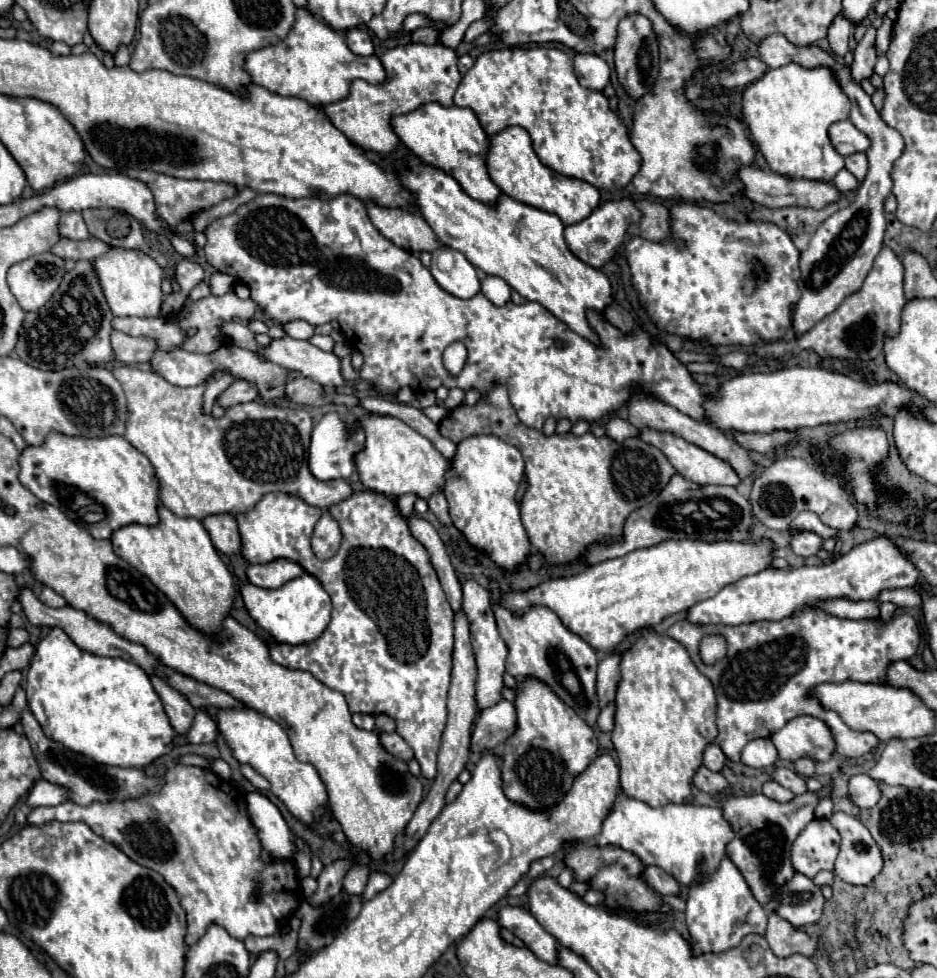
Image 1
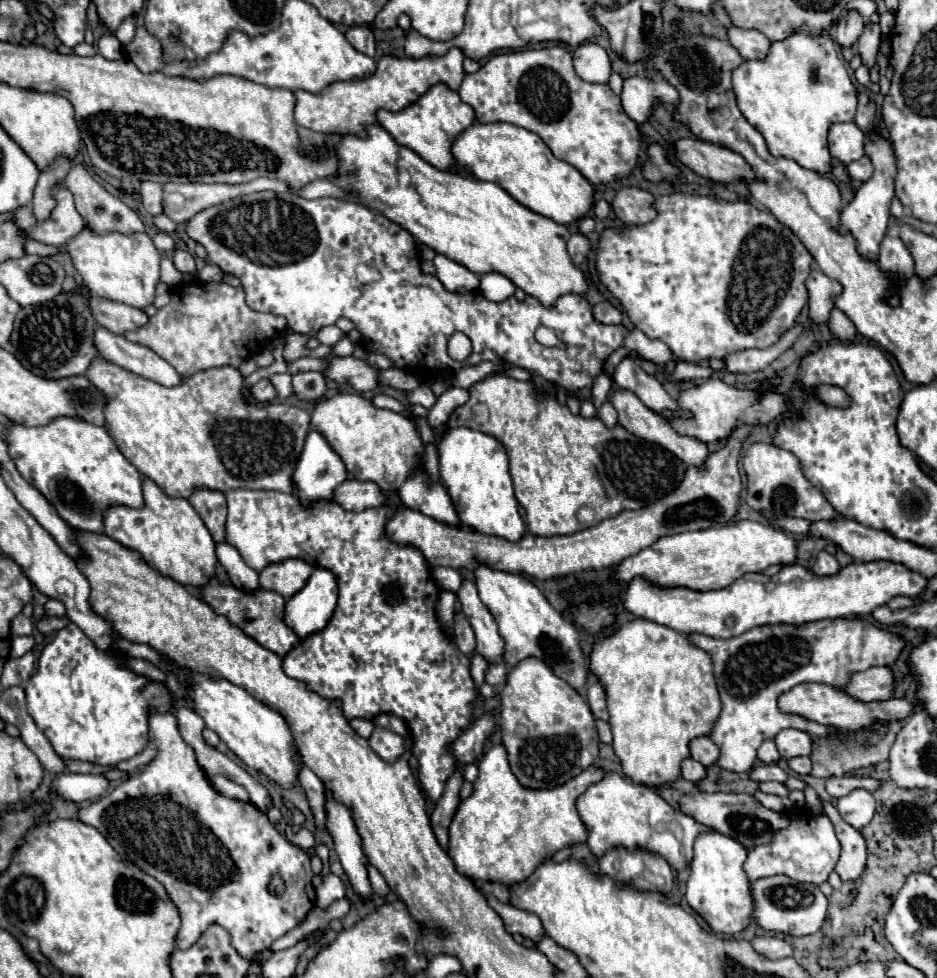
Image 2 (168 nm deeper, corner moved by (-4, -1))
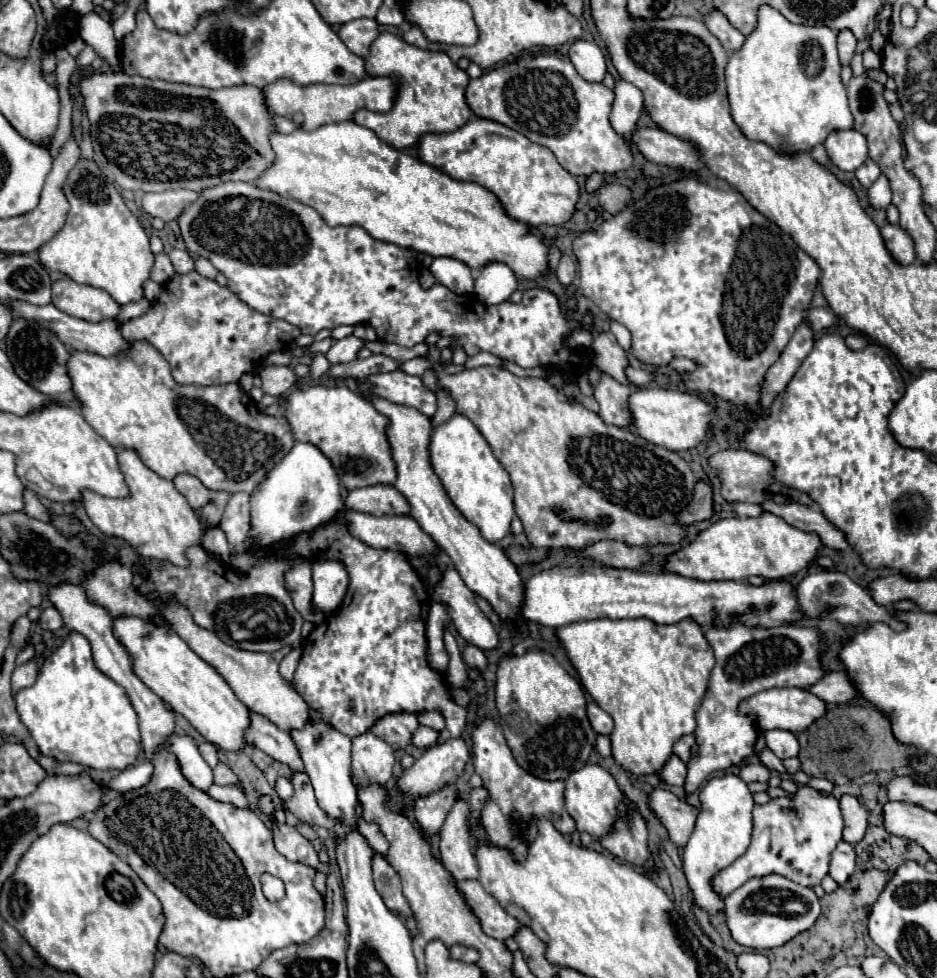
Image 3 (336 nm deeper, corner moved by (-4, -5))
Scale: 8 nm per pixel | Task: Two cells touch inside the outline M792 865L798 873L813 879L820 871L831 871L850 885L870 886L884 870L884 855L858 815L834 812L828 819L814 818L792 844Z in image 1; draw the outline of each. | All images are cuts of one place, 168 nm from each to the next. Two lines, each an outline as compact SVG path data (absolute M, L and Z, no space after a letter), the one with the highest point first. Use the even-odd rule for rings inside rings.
M834 812L829 821L841 835L839 853L835 861L833 874L853 886L872 885L874 880L883 872L885 863L883 850L876 843L875 837L872 837L869 829L862 824L858 815L854 813Z
M814 818L792 844L792 865L809 879L820 871L834 872L840 843L841 835L828 819Z

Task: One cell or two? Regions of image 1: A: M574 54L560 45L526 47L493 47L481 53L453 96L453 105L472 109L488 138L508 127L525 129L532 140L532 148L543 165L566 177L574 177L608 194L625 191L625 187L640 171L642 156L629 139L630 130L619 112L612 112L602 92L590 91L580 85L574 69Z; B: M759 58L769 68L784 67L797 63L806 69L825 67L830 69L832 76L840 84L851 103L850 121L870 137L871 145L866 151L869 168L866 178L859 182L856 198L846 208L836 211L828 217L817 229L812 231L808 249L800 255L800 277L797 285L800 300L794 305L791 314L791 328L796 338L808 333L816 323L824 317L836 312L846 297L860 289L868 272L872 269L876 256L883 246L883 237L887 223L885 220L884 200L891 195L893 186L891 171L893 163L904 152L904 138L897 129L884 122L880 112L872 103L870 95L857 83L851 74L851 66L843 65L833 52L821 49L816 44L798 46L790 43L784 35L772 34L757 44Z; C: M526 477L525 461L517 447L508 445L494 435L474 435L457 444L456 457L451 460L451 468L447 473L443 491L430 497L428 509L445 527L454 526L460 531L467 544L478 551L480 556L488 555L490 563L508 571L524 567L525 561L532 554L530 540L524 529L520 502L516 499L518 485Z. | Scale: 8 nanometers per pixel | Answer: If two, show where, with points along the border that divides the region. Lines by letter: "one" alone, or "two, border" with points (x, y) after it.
A: one
B: one
C: two, border (443, 491), (448, 508), (452, 525)

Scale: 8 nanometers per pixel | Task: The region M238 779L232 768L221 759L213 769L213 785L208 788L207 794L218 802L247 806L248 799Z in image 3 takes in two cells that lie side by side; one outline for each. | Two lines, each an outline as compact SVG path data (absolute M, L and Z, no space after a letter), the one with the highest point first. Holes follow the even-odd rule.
M222 759L213 769L213 784L219 786L241 785L241 781L238 779L232 768Z
M213 784L208 788L207 794L218 802L230 805L247 806L249 804L241 785L219 786Z

